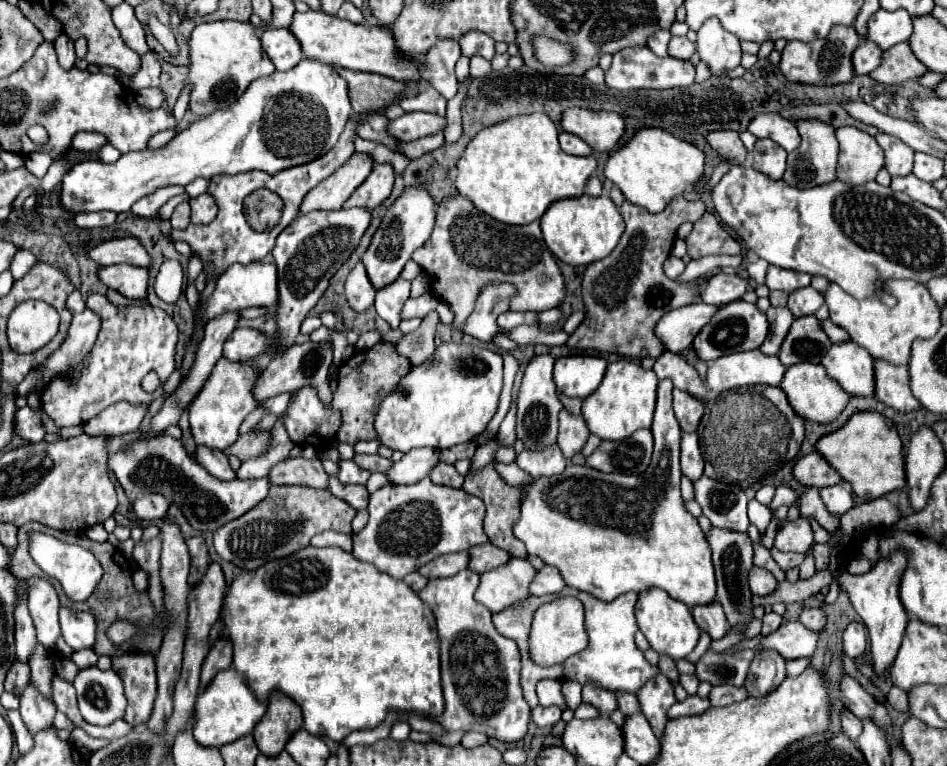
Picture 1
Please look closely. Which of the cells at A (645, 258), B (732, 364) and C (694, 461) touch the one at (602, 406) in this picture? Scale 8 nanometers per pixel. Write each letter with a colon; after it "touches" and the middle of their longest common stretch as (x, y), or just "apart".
A: touches (630, 357)
B: apart
C: apart

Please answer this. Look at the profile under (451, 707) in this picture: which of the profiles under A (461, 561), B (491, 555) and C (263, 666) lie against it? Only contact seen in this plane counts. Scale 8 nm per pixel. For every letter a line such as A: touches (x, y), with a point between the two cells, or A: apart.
A: touches (447, 576)
B: touches (473, 571)
C: touches (439, 654)

